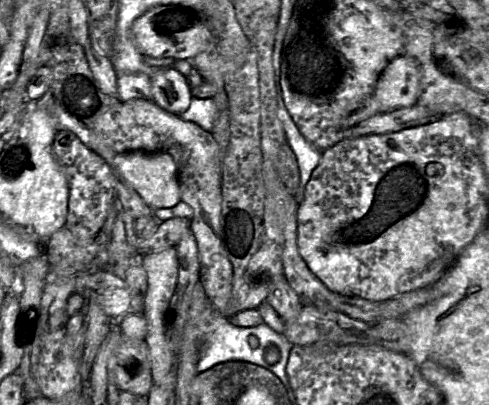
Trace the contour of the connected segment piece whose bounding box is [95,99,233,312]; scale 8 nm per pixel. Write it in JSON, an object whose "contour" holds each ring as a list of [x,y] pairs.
{"contour":[[[145,99],[120,102],[104,113],[95,124],[95,134],[116,156],[140,151],[149,154],[164,152],[174,158],[181,201],[191,205],[194,210],[190,228],[197,242],[201,283],[212,304],[221,312],[226,312],[232,297],[233,271],[220,239],[222,163],[219,146],[212,134]]]}

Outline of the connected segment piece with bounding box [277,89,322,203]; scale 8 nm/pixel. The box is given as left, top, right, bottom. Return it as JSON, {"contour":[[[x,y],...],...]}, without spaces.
{"contour":[[[279,89],[279,95],[277,97],[278,118],[283,125],[288,144],[295,155],[299,168],[300,183],[295,198],[297,203],[300,203],[310,176],[320,161],[322,152],[312,146],[299,132],[287,112],[281,89]]]}

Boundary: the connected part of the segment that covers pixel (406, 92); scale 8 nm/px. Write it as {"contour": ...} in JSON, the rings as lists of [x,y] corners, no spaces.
{"contour":[[[402,54],[383,69],[370,100],[378,104],[380,113],[409,107],[417,102],[420,80],[417,61]]]}

